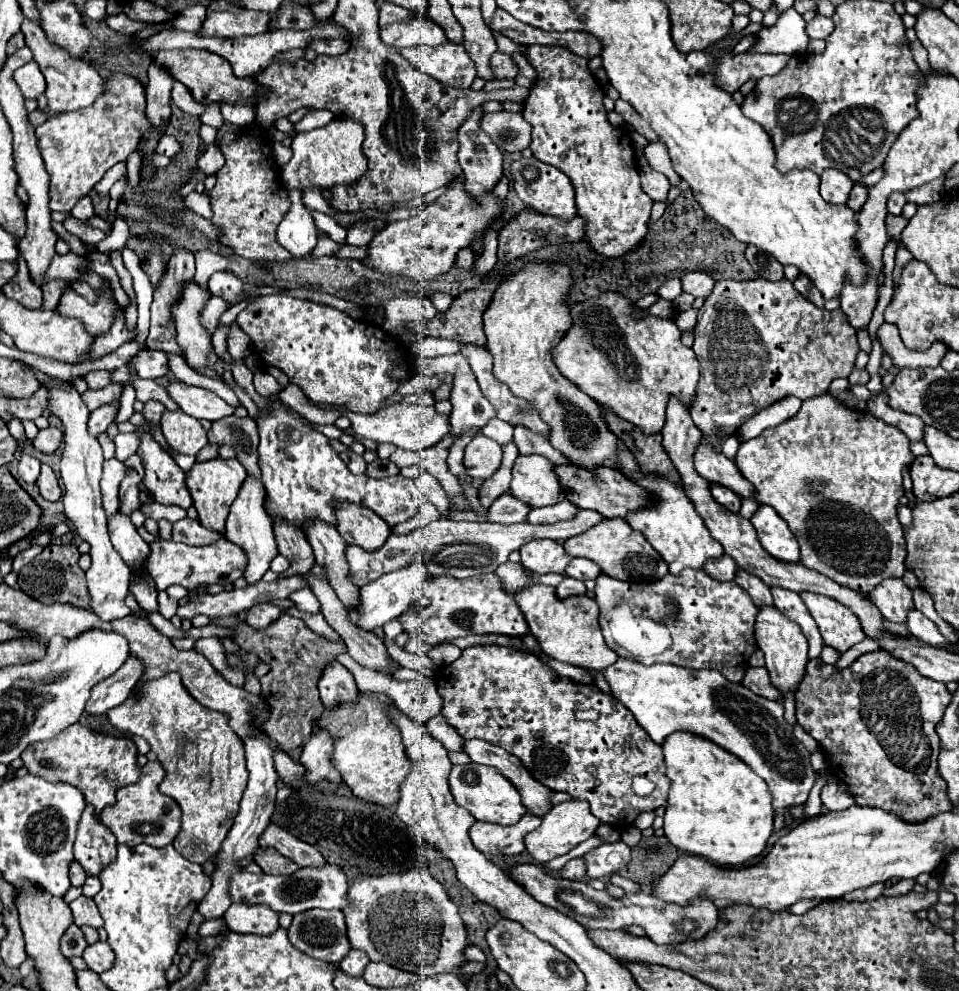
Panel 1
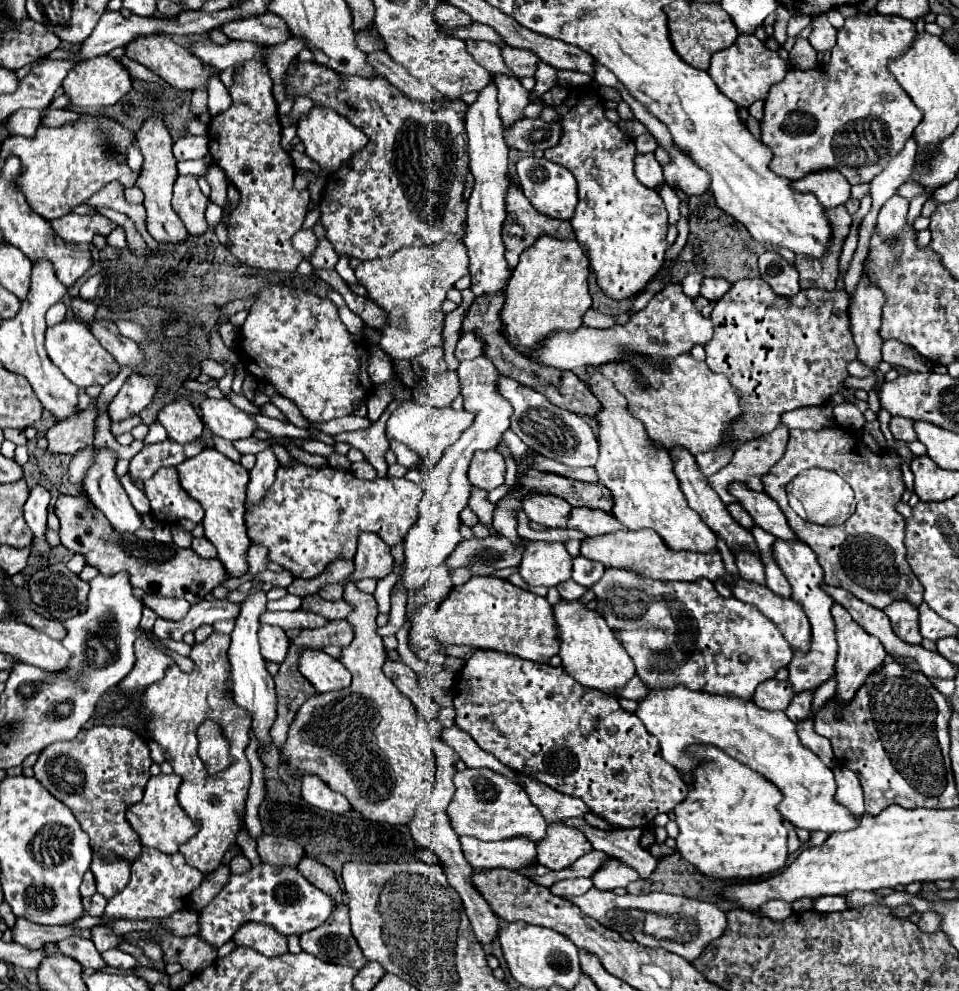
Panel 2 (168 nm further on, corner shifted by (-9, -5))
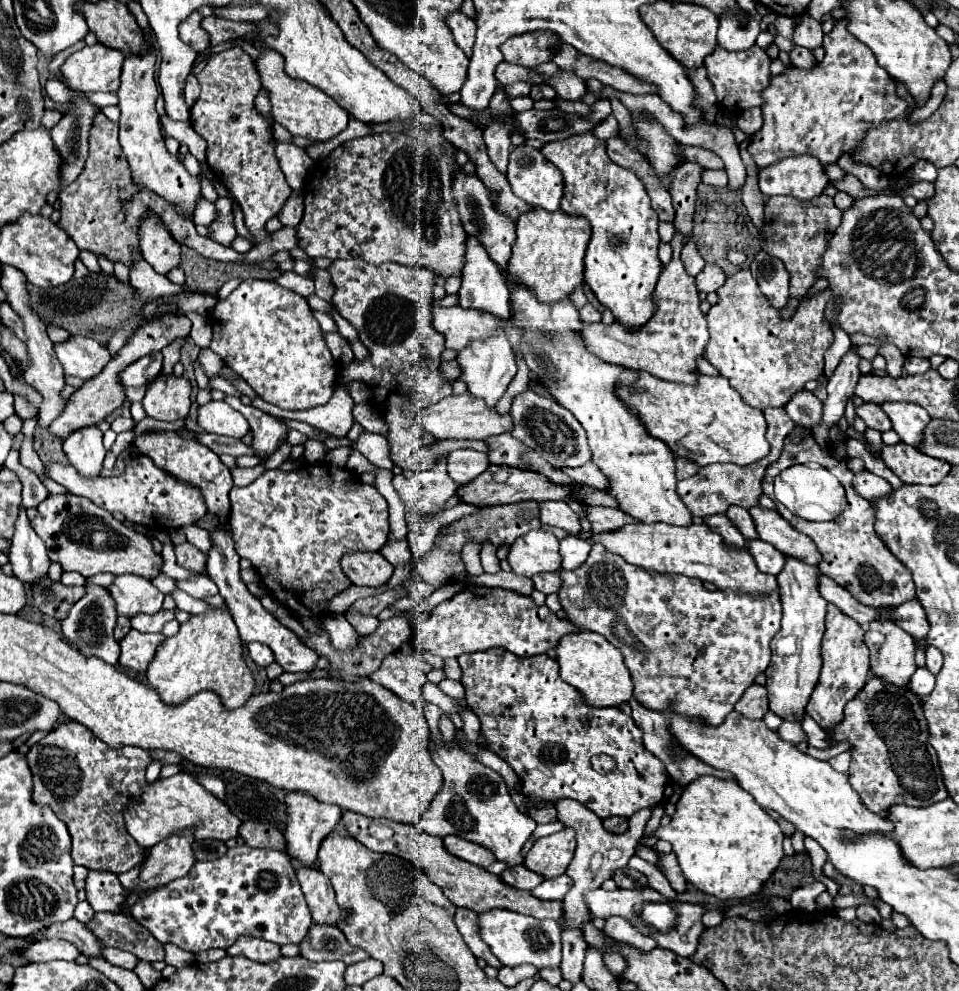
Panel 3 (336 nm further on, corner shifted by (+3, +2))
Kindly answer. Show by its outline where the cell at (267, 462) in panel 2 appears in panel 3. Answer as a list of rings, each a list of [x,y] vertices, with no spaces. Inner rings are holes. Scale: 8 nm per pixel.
[[[228,395],[224,399],[230,407],[238,409],[250,423],[252,427],[252,433],[254,433],[254,439],[252,439],[252,449],[254,449],[254,455],[264,461],[268,459],[284,441],[286,441],[286,433],[288,433],[288,427],[278,419],[278,417],[272,417],[252,405],[242,405],[242,401],[238,397],[232,397]]]

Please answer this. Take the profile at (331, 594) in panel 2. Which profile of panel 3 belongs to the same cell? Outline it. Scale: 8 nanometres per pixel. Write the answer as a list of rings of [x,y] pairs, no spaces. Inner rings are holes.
[[[362,551],[362,553],[346,553],[340,561],[342,571],[354,585],[368,585],[368,587],[380,587],[390,577],[394,567],[374,551]]]

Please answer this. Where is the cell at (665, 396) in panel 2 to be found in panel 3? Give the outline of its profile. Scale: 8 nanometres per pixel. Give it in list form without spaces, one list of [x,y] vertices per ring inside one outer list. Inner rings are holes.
[[[638,373],[634,383],[616,387],[616,397],[638,415],[646,431],[662,439],[676,457],[688,457],[700,467],[716,461],[750,465],[766,457],[770,445],[764,437],[766,419],[762,411],[746,405],[740,393],[728,385],[730,381],[726,381],[726,377],[702,373],[696,377],[696,385],[682,385],[656,379],[650,373]]]

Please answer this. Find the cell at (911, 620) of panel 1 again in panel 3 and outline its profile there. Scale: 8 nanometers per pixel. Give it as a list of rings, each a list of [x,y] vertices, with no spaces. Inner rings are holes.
[[[932,645],[926,649],[926,667],[936,675],[942,667],[942,653],[940,649],[934,649]]]

